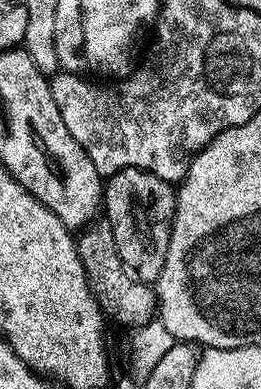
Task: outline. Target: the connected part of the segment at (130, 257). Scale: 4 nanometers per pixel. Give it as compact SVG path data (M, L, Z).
M122 168L112 176L106 177L101 204L105 209L105 218L109 226L113 226L113 239L117 242L117 254L121 254L121 262L142 284L154 285L165 266L165 254L169 250L171 237L171 223L175 221L176 195L172 181L157 178L157 174L140 168Z

